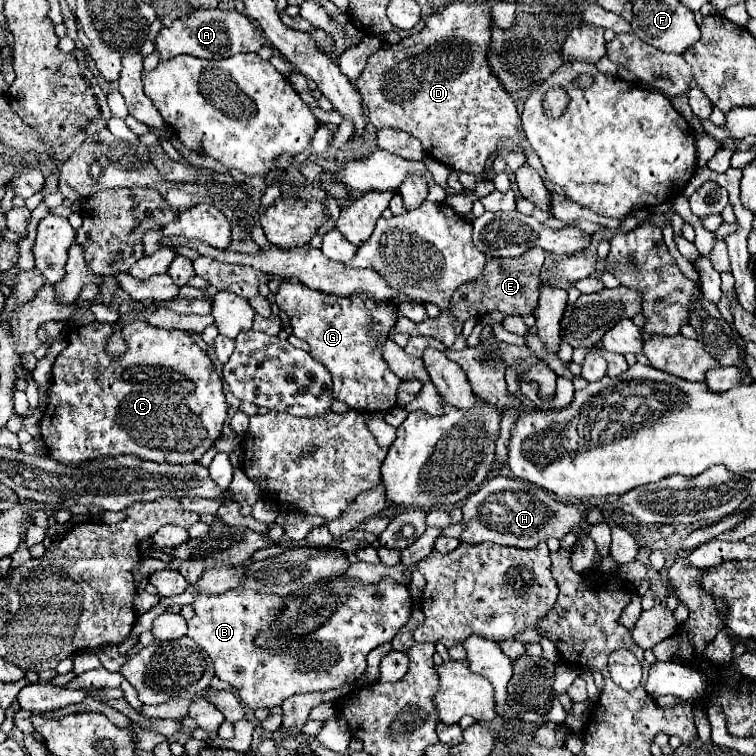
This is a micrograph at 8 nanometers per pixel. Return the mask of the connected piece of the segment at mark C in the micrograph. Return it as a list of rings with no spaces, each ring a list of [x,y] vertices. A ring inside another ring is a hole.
[[[101,322],[76,327],[69,334],[67,348],[57,356],[51,372],[49,404],[39,424],[49,456],[67,466],[97,460],[99,456],[119,454],[167,464],[199,462],[199,458],[221,436],[221,428],[227,418],[223,382],[215,372],[211,358],[187,332],[161,330],[145,322],[131,322],[123,328],[127,352],[115,358],[107,354],[107,340],[113,330],[113,324]]]

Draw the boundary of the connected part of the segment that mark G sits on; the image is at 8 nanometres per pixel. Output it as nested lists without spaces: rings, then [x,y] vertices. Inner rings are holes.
[[[287,280],[287,282],[281,282],[279,292],[275,294],[275,302],[277,302],[277,306],[279,306],[281,310],[285,310],[285,312],[289,314],[291,326],[293,326],[293,336],[305,340],[305,342],[311,346],[311,352],[309,352],[309,354],[311,354],[317,362],[321,362],[321,364],[331,372],[331,376],[333,376],[333,398],[335,398],[335,400],[343,400],[345,404],[349,404],[353,410],[359,410],[359,412],[383,412],[383,414],[387,414],[387,412],[391,412],[391,410],[397,406],[397,388],[399,388],[399,384],[401,384],[401,378],[395,376],[395,374],[387,368],[387,362],[383,360],[383,356],[381,356],[381,352],[379,352],[379,342],[389,336],[389,332],[391,332],[391,328],[393,328],[393,324],[395,324],[395,320],[397,320],[395,312],[389,308],[391,302],[377,302],[377,300],[371,300],[371,296],[365,296],[365,294],[359,294],[359,296],[331,296],[331,294],[323,294],[323,292],[311,290],[311,288],[303,286],[303,284],[299,284],[299,282],[289,282],[289,280]]]

